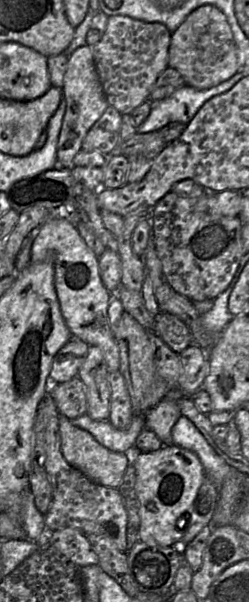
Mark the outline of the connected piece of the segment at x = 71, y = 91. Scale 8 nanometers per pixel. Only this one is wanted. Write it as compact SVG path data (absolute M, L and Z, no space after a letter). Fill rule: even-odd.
M85 44L69 56L67 69L64 74L62 92L66 101L66 110L57 144L55 169L72 169L74 157L81 150L85 136L108 107L96 72L91 46Z

